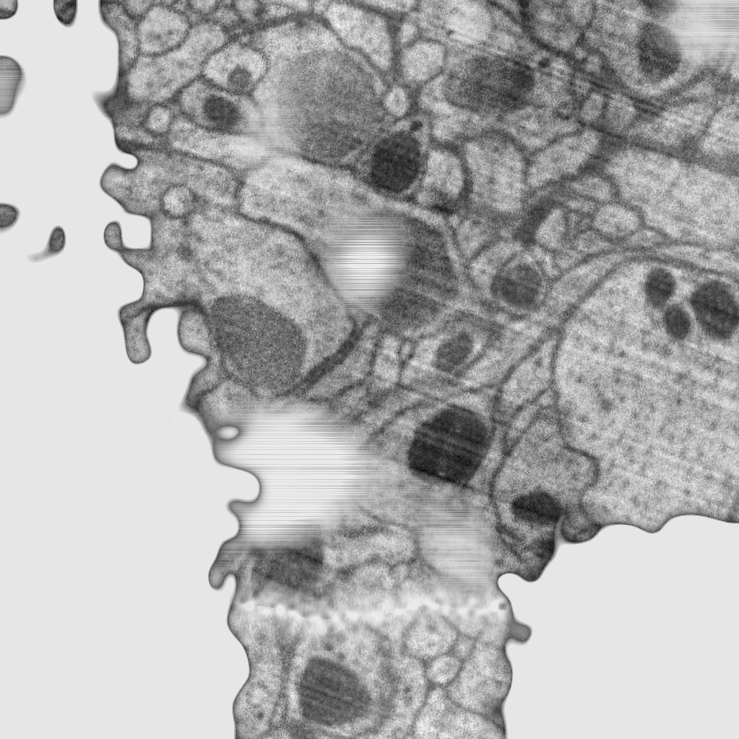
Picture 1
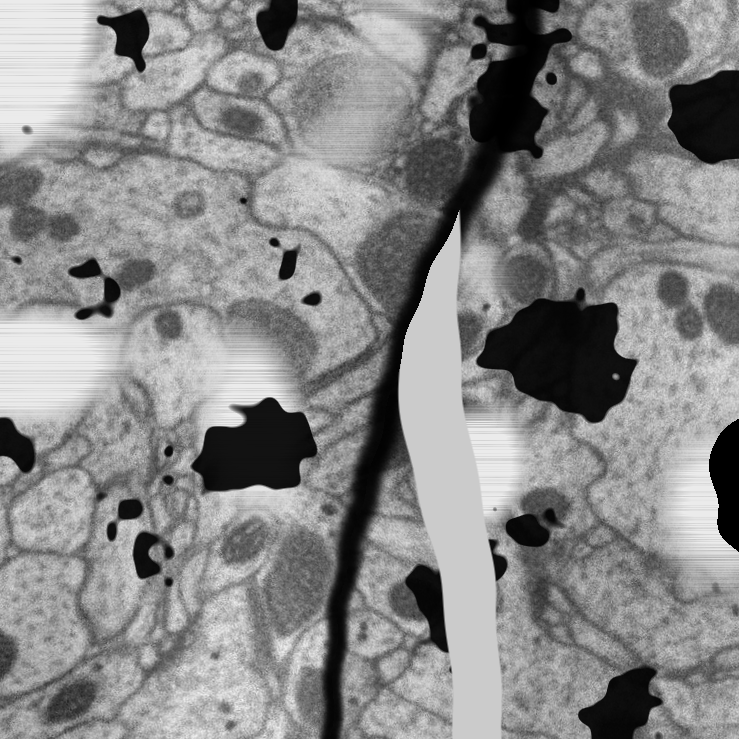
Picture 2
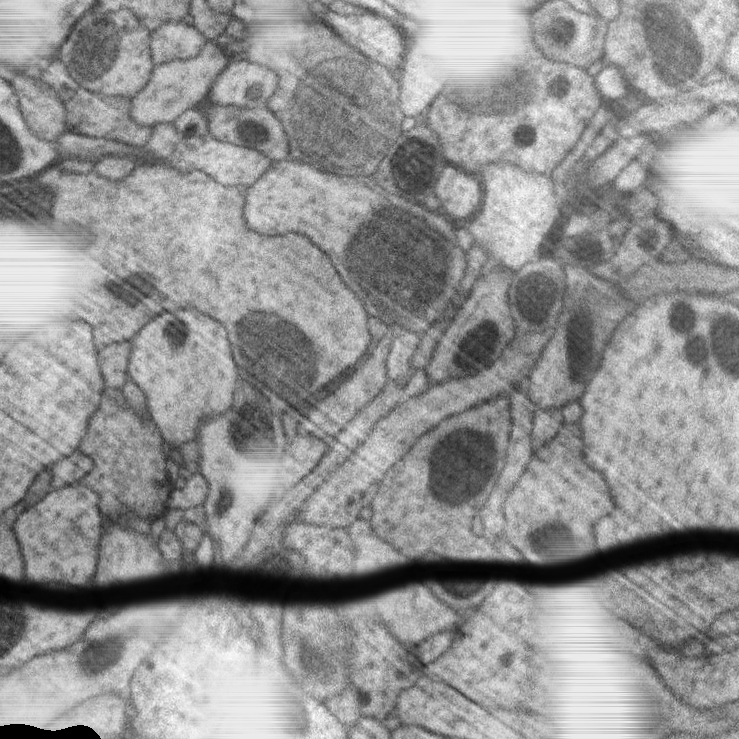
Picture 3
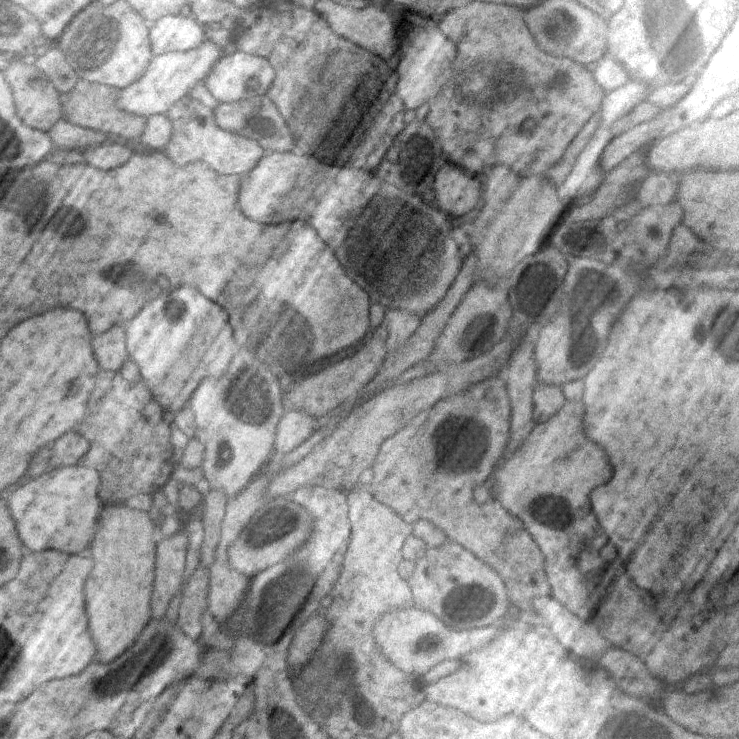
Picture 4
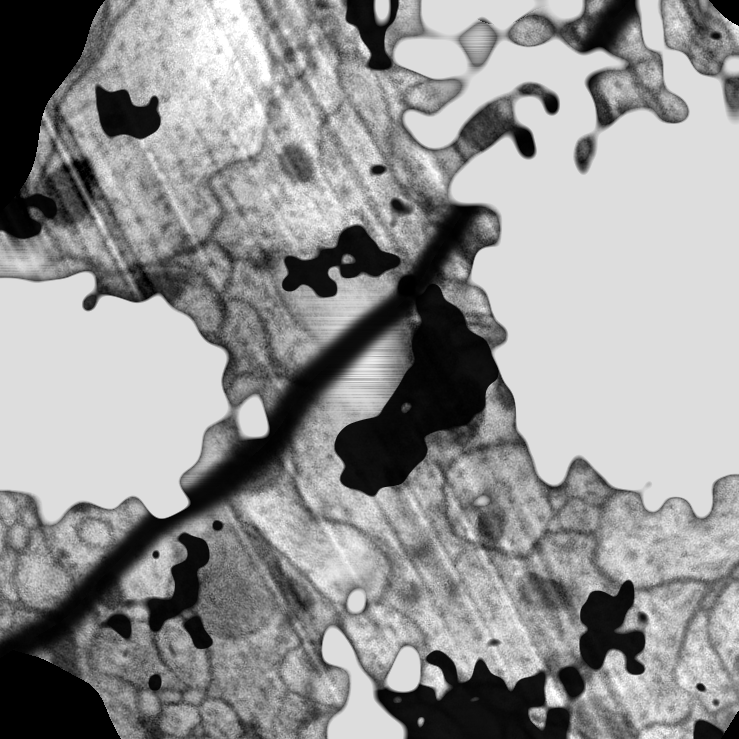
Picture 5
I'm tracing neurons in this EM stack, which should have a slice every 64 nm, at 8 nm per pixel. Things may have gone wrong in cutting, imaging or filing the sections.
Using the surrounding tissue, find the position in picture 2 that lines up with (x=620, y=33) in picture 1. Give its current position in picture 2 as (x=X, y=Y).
(x=616, y=26)

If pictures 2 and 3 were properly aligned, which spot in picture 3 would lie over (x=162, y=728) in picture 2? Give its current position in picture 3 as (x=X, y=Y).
(x=168, y=694)

